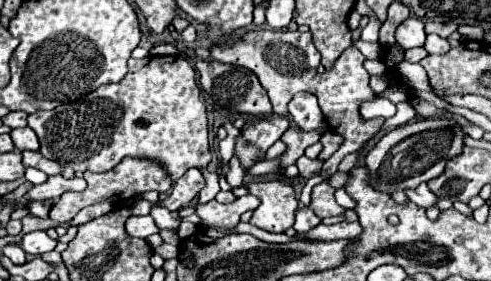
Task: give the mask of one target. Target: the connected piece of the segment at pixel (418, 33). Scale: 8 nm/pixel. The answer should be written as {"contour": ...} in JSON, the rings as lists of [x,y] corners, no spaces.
{"contour":[[[411,16],[397,28],[395,38],[397,38],[397,44],[401,44],[403,48],[423,46],[425,44],[425,24],[417,16]]]}

